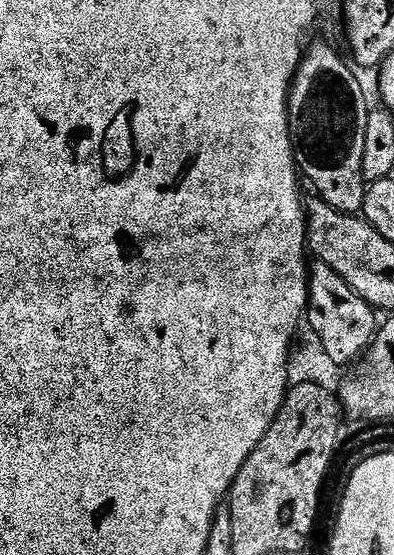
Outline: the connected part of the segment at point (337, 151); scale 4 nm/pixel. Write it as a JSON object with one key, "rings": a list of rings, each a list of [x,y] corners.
{"rings":[[[316,42],[307,47],[304,51],[304,57],[298,69],[296,69],[296,78],[292,81],[292,93],[288,96],[288,119],[292,125],[292,141],[294,149],[298,155],[299,161],[302,163],[302,174],[305,179],[312,181],[312,186],[316,189],[315,193],[326,204],[330,204],[330,208],[334,208],[340,214],[359,215],[364,209],[364,201],[368,195],[368,187],[370,185],[367,178],[364,177],[364,157],[366,156],[366,128],[364,127],[366,118],[369,113],[368,98],[364,95],[364,86],[356,79],[357,71],[350,65],[349,59],[339,54],[332,46],[327,46],[324,42]]]}

